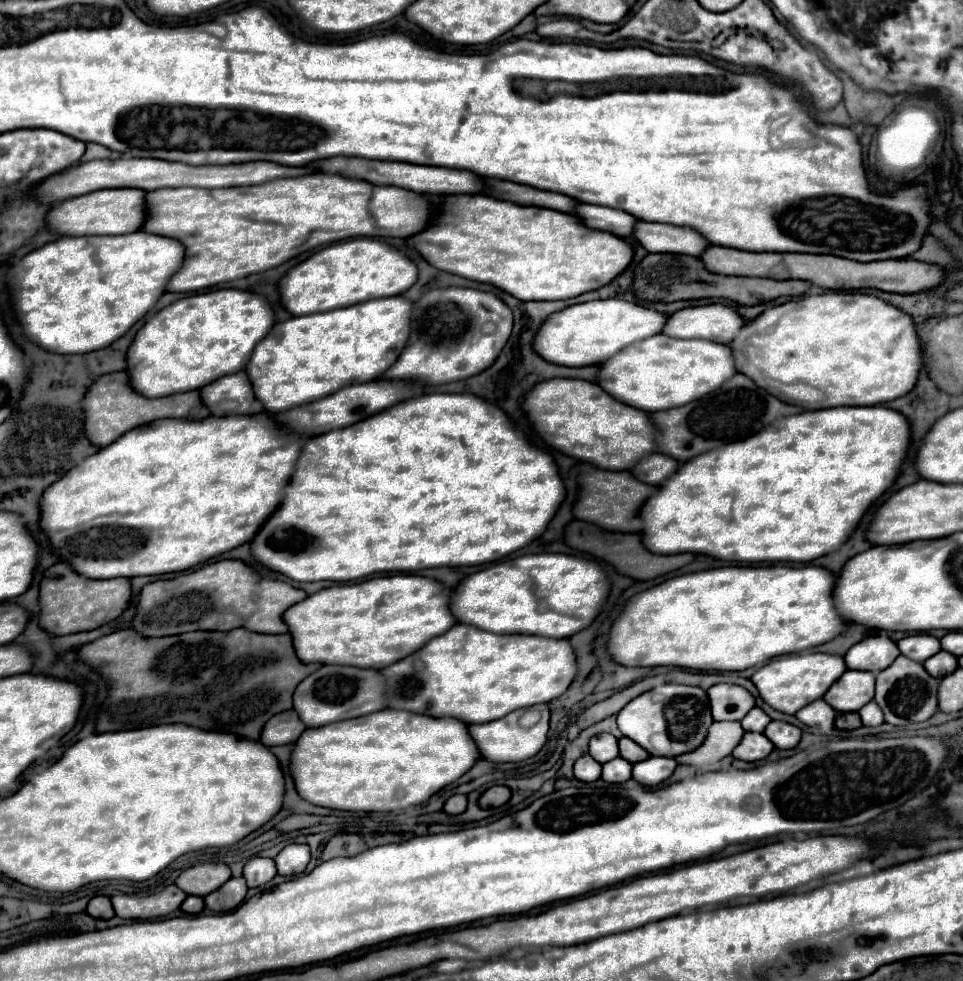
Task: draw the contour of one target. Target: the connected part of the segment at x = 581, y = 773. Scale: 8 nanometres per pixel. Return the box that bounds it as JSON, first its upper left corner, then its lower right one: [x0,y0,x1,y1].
[574,754,602,782]

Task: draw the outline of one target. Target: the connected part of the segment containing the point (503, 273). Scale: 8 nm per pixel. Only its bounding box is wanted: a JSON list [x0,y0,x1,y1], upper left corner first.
[408,196,634,300]

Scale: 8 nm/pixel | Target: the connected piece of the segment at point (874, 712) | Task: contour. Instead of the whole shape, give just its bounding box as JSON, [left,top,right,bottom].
[858,700,884,726]

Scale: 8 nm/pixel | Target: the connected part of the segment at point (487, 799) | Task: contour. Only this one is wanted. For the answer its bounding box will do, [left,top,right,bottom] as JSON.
[480,786,510,808]

